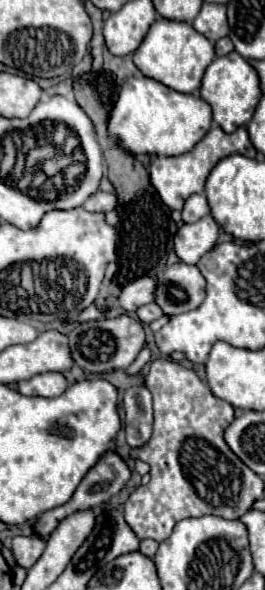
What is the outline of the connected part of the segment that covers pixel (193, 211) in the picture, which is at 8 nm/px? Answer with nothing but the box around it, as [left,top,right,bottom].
[182,193,210,223]

